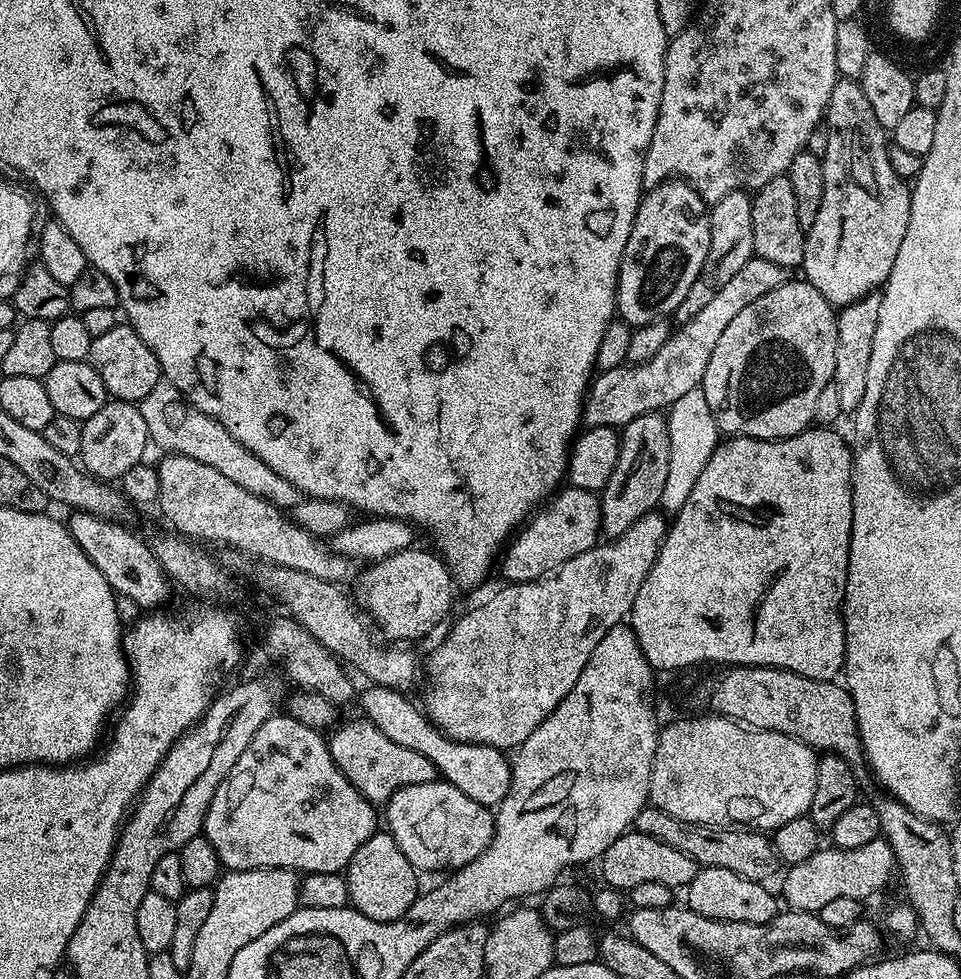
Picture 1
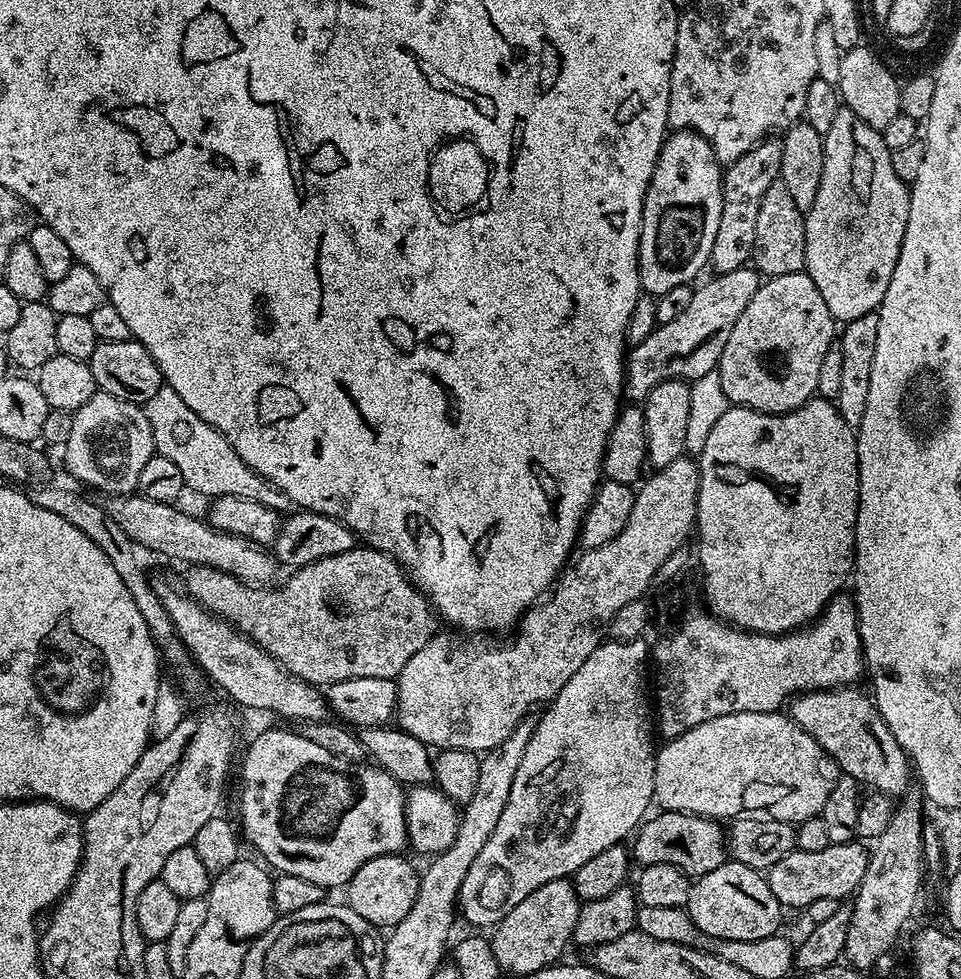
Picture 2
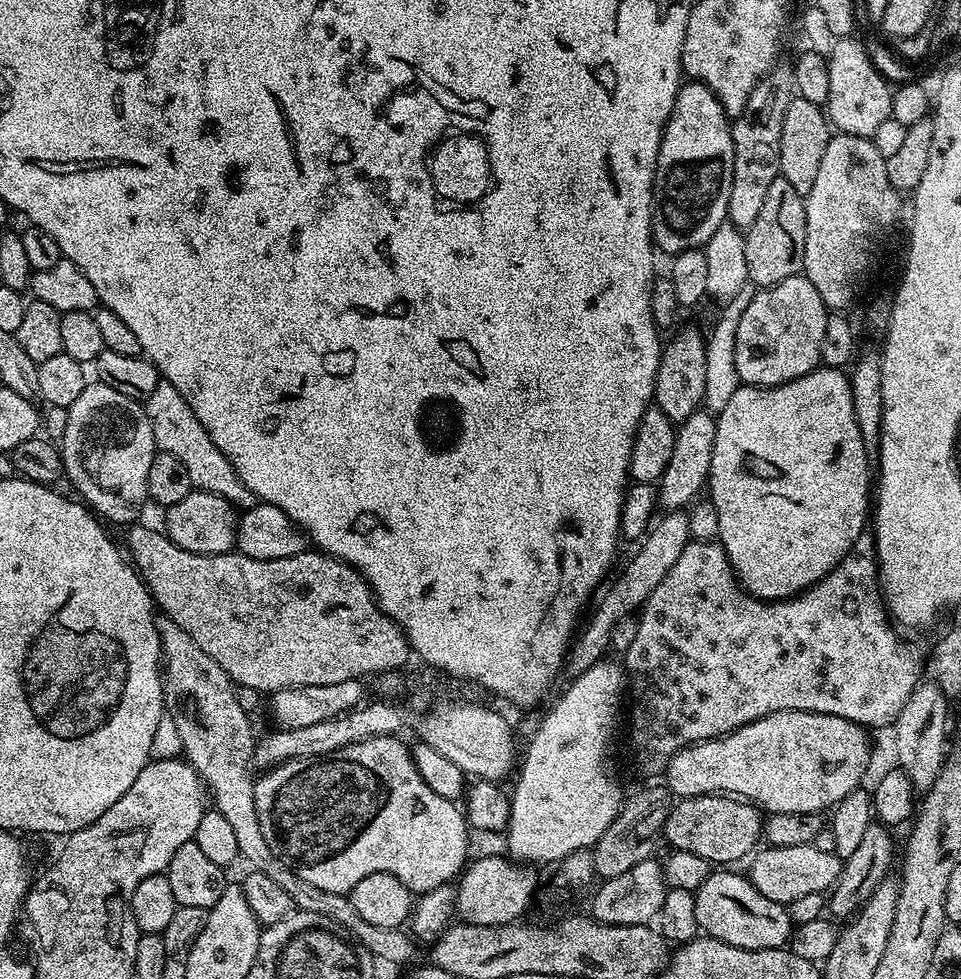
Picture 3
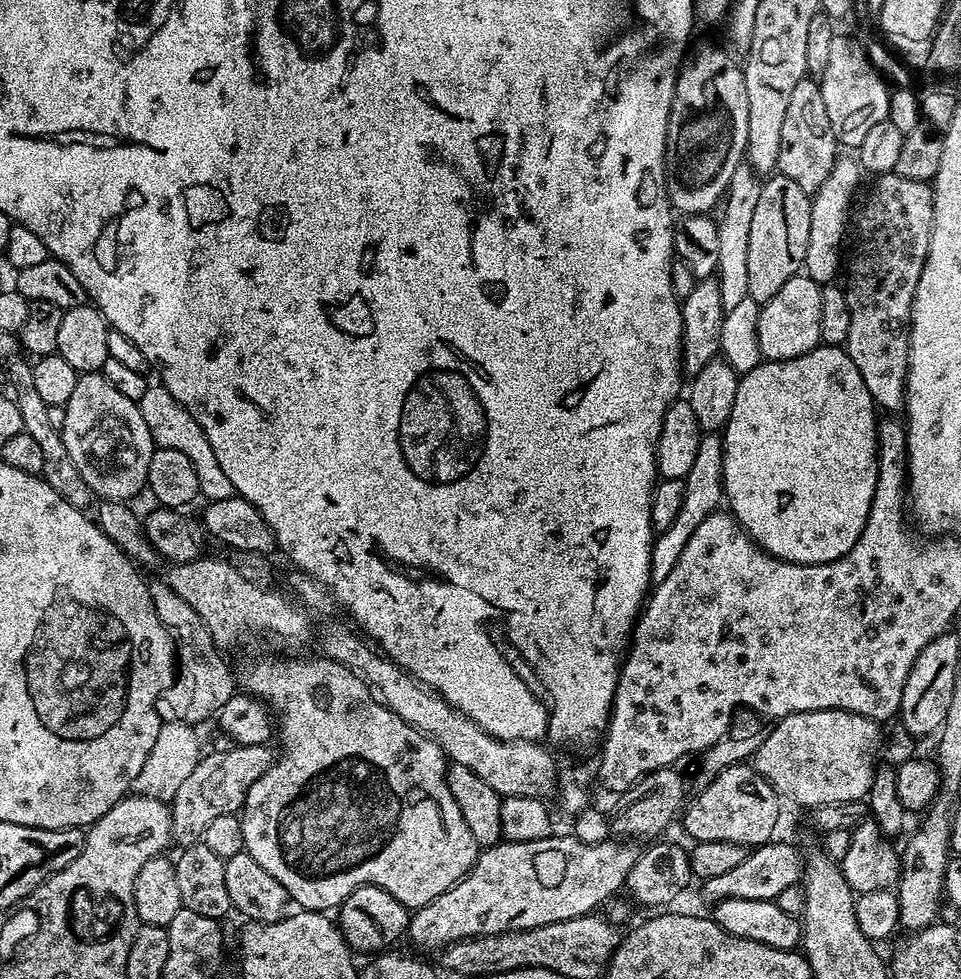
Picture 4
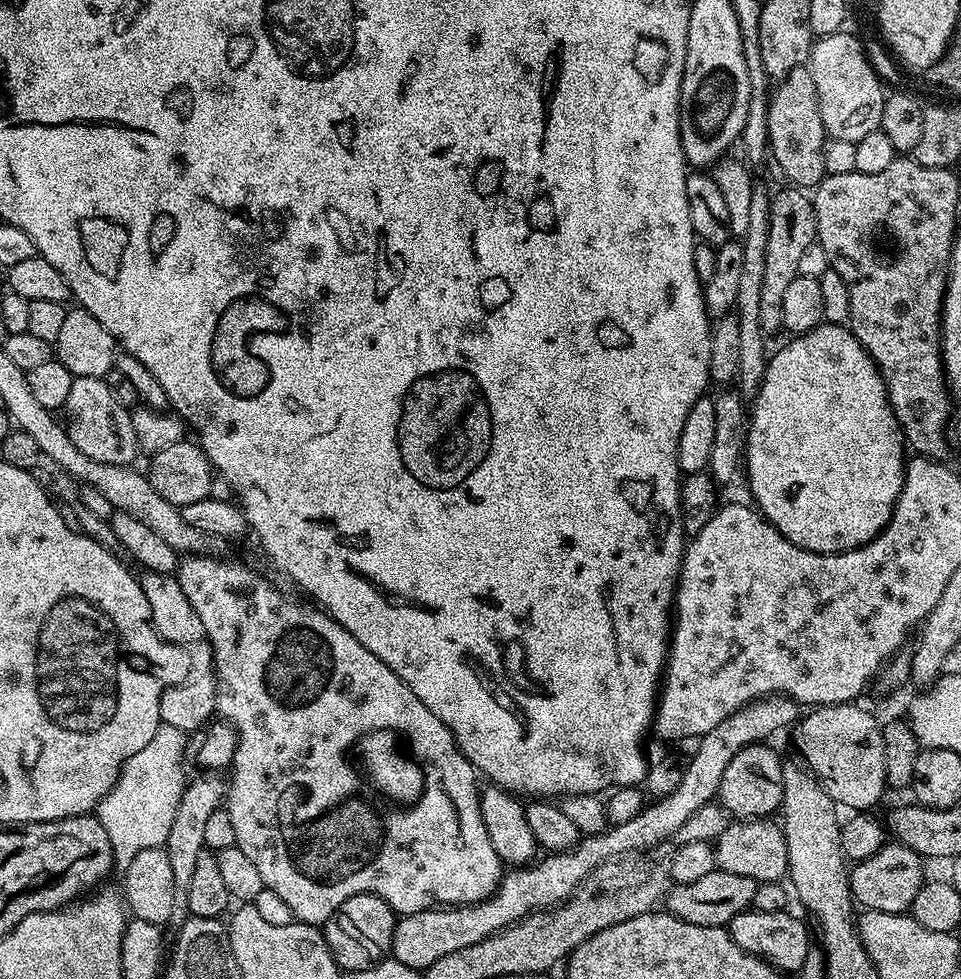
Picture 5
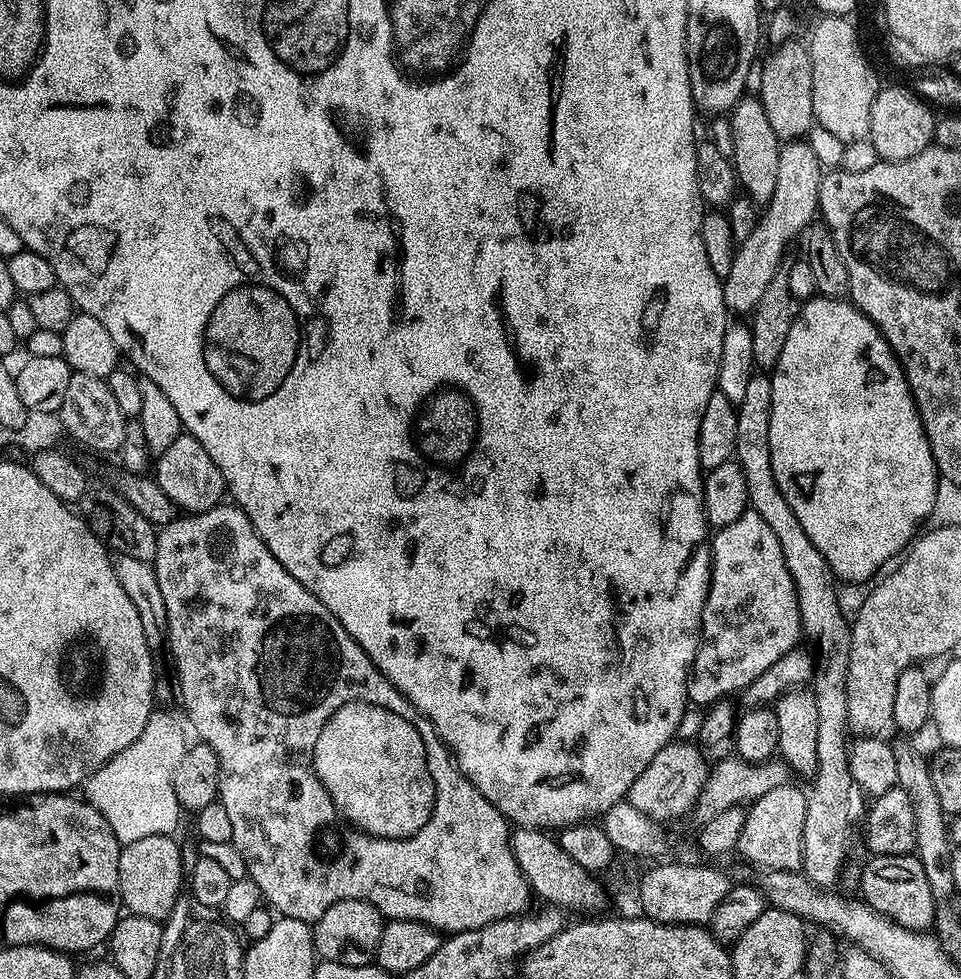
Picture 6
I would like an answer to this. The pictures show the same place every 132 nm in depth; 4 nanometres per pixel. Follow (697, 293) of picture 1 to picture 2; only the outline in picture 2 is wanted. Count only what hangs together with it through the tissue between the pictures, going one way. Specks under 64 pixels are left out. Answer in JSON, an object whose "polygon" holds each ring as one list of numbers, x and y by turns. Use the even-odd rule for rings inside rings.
{"polygon":[[765,138,749,152,742,154,733,164,723,169,722,218,718,218,718,234,714,234,714,246,710,250,708,264,713,273,729,272,745,267,751,261,754,237,758,227,758,210,762,197,774,182,780,179,782,146,776,138]]}

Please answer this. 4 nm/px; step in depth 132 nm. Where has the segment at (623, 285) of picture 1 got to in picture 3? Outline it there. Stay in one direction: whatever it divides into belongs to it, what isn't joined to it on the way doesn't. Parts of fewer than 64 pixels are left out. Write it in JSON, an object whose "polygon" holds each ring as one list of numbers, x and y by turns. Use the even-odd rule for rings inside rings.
{"polygon":[[681,83,672,113,664,126,664,137,656,159,654,181,654,220,652,238,661,253,675,254,691,248,703,249,720,224,728,219,730,186,734,178,734,138,732,124,722,102,705,84]]}

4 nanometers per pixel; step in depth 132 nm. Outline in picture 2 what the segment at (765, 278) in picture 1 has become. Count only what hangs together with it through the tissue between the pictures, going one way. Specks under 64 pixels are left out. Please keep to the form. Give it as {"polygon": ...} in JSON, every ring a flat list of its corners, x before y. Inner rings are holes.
{"polygon":[[745,266,711,278,693,291,690,306,686,306,683,314,678,314,674,322,657,324,646,342,635,345,627,353,624,396,632,399,629,401,643,402,654,386,667,380,691,382,702,378,702,374,717,371,730,330,734,330,734,322,738,322,742,310,746,310,750,298,760,289,762,277,755,267]]}

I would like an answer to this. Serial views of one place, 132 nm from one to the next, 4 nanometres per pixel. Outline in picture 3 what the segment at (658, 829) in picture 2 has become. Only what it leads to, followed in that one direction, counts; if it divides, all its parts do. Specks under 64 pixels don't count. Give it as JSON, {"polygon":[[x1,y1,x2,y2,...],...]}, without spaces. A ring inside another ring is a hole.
{"polygon":[[731,794,686,796,671,805,662,836,668,839,669,849,690,850,690,854,706,858,712,866,732,866,761,843,764,824,761,809]]}

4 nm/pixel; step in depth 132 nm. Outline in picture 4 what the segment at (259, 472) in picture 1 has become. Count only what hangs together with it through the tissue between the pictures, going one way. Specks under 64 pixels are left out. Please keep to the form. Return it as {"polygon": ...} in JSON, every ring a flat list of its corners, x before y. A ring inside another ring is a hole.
{"polygon":[[149,383,146,394,142,394,139,400,140,413,146,422,146,430,150,430,152,442,156,448,165,448,166,450,178,450,194,462,196,471,200,473,200,487,205,501,222,500,236,495,234,482,226,478,226,473,218,463,218,457,214,455,214,449,210,447,210,438,202,434,202,426,190,418,187,410,170,394,170,390,164,388,163,383]]}

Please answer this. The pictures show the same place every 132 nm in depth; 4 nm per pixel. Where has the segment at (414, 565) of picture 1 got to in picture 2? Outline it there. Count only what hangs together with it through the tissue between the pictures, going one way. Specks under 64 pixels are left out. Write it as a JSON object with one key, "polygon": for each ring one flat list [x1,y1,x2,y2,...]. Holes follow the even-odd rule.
{"polygon":[[357,546,346,550,346,554,322,558,310,566,295,569,284,585,276,587,244,584,213,568,192,566,187,572,186,591,193,600,252,640,286,669,288,675,297,676,308,684,327,686,350,678,395,680,402,666,406,666,434,635,434,609,428,597,420,593,394,557,376,548]]}

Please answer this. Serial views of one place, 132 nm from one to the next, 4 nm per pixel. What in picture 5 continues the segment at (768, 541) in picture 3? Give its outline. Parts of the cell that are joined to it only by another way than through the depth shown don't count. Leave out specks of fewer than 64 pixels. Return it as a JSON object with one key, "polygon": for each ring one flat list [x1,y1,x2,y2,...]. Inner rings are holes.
{"polygon":[[822,322,808,332,801,332,791,337,785,348,774,351,767,357,765,376,760,389,750,404,750,419,747,421,748,441,744,443,743,463,748,468,748,488,752,491,755,507,764,519,770,521,781,534,794,546,805,548,811,552,848,552,852,548,860,548,868,544,890,522,892,512,896,509,898,494,904,481,904,465,906,463,906,441,900,431,900,423,888,401,888,391,884,385,878,366,870,358,870,354,858,342,851,327,843,324]]}

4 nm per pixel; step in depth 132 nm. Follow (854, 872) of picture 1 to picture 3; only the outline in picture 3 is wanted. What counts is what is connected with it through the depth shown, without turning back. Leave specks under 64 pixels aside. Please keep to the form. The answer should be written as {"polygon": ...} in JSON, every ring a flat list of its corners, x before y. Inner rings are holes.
{"polygon":[[812,843,781,848,764,846,751,857,751,860,752,865,746,869,746,875,752,885,762,890,766,898,785,906,794,902,794,898,803,898,806,894,827,893,839,880,842,867,842,861,835,852,818,850]]}

